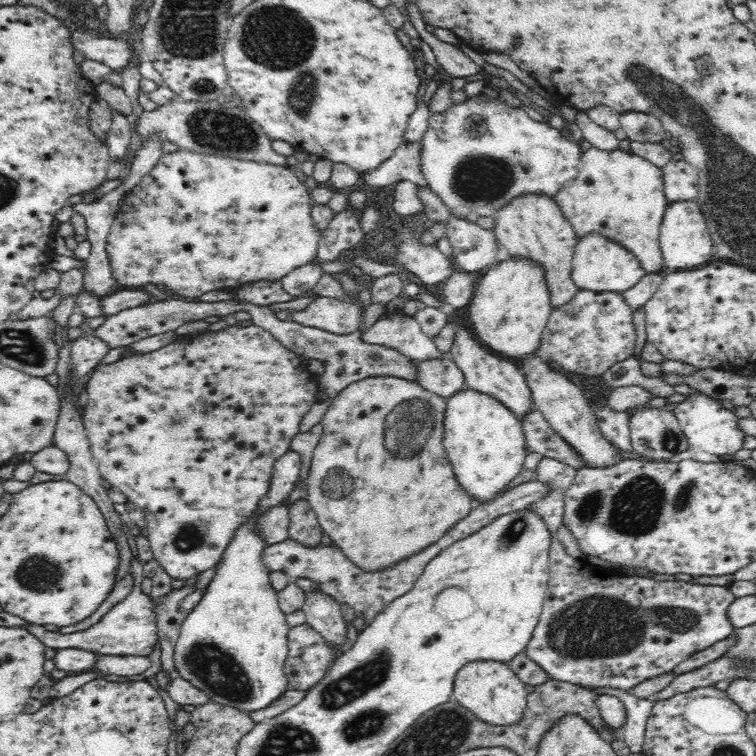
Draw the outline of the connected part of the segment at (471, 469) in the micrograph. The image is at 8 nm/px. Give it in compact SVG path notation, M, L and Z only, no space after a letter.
M464 389L446 399L443 412L443 451L458 484L478 500L491 501L522 470L526 456L526 437L522 420L513 416L496 399Z

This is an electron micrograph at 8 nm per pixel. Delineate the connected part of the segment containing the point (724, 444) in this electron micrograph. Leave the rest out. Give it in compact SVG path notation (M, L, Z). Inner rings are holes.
M695 393L687 396L684 402L676 404L673 413L678 424L680 424L681 432L684 434L687 444L690 444L696 452L706 452L706 454L718 456L719 459L722 455L731 456L729 460L733 460L735 452L743 448L745 435L738 427L740 417L728 410L723 410L721 404L716 402L714 398L702 393Z

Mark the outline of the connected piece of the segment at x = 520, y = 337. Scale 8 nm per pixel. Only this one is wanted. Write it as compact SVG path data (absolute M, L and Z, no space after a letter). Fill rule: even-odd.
M502 252L493 265L484 270L478 288L471 296L466 316L472 335L492 352L502 356L524 357L539 347L541 332L554 308L549 304L543 268L524 258L506 257Z

